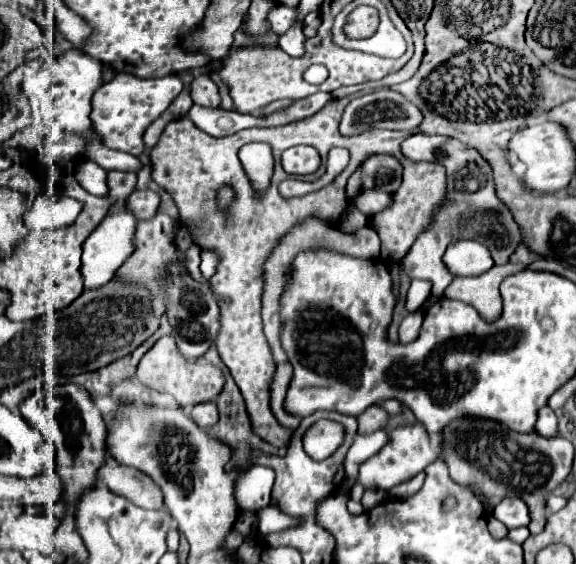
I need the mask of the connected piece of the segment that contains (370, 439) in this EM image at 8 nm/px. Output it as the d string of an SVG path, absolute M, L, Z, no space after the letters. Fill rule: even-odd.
M384 430L372 432L372 434L356 434L356 440L344 460L344 470L346 470L346 478L342 484L342 490L350 490L352 484L356 482L358 476L358 468L364 460L372 458L372 454L380 452L380 448L390 440L390 434Z

